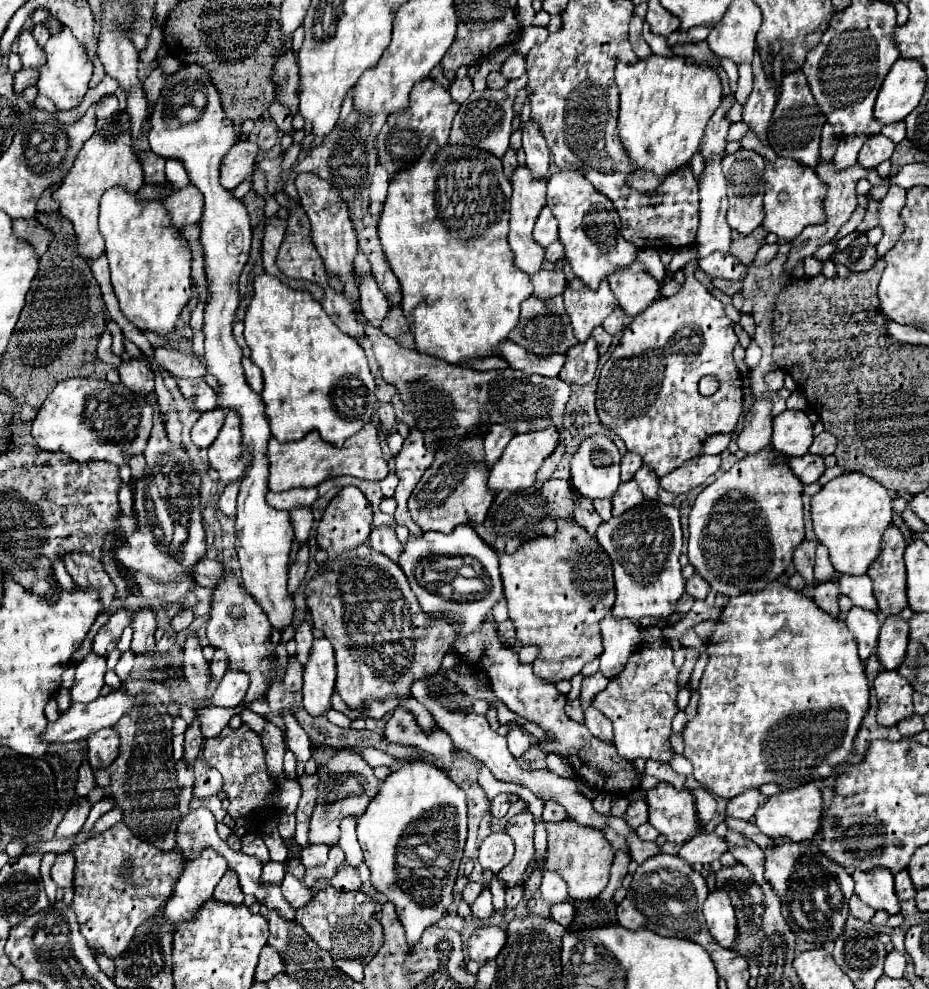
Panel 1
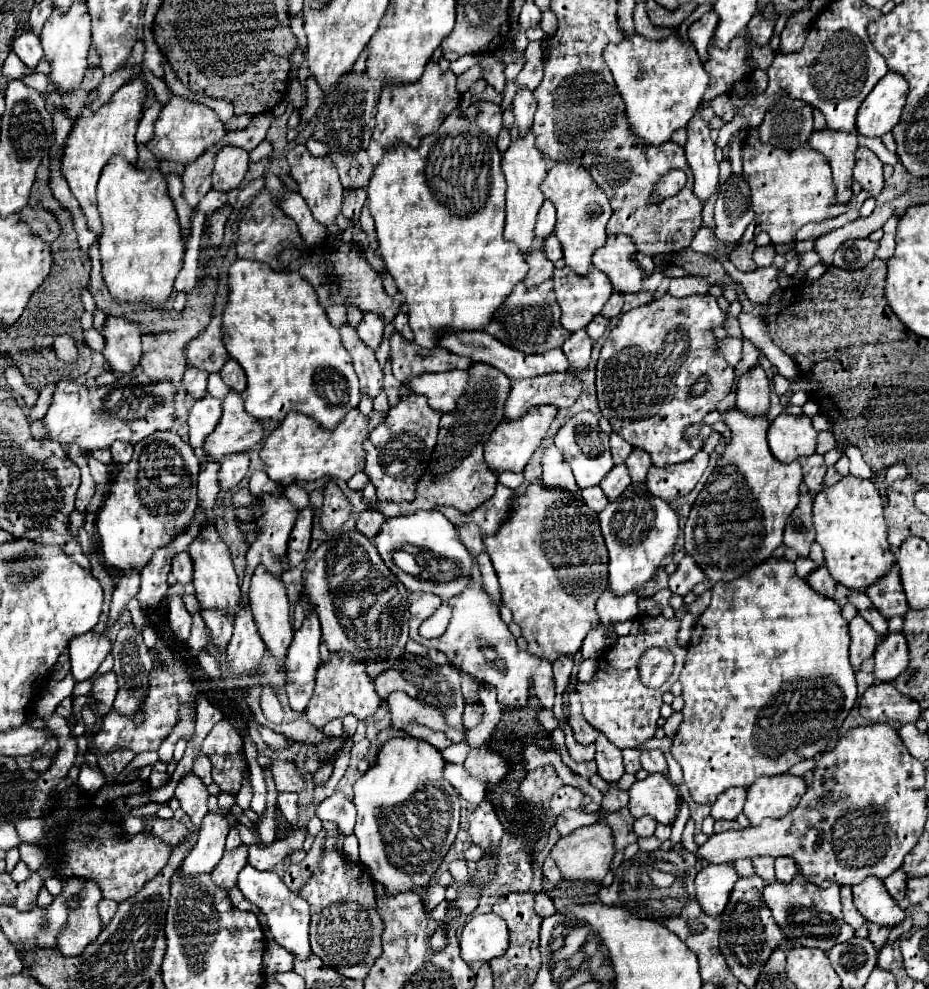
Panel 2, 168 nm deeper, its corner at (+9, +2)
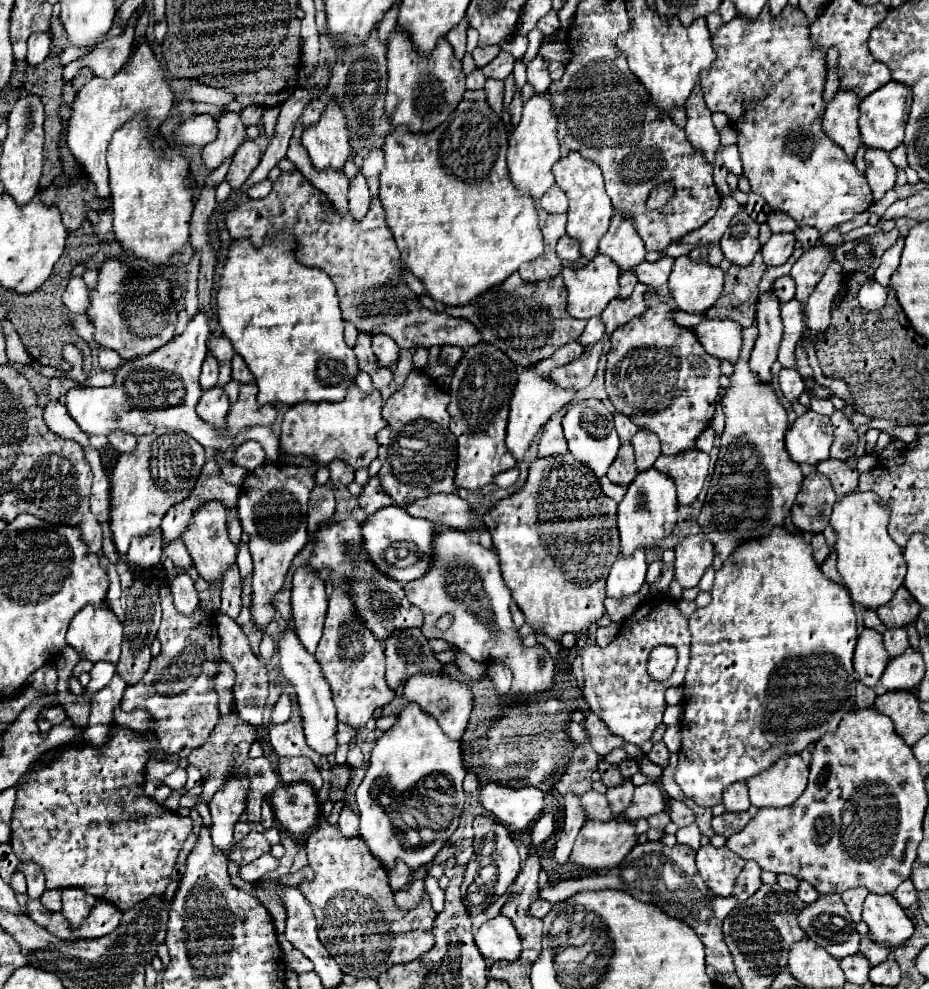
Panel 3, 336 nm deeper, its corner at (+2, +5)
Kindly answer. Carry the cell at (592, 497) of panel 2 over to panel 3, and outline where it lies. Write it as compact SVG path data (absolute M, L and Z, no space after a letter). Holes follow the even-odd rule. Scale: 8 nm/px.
M600 479L600 489L602 489L602 493L606 495L606 497L610 497L610 499L614 499L616 503L620 503L622 499L624 499L624 493L626 493L626 487L620 487L620 485L616 485L616 483L612 483L610 479Z

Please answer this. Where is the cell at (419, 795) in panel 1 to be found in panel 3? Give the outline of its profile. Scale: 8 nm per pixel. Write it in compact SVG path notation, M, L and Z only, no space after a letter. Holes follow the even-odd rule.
M408 703L396 725L376 741L368 771L356 789L360 835L386 869L402 861L416 873L448 843L464 809L464 775L460 743L448 739L436 719Z

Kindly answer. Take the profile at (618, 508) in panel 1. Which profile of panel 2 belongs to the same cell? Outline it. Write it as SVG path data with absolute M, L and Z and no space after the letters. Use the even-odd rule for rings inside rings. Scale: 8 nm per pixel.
M621 462L621 466L613 466L613 470L601 480L601 488L607 494L607 498L613 502L627 486L631 484L631 476L627 472L627 466Z

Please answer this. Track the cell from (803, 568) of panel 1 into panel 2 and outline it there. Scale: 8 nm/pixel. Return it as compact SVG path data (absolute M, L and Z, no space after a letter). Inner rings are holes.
M813 492L799 494L799 506L789 516L789 522L785 524L785 546L795 548L799 556L807 556L811 544L815 542L815 530L811 520L811 508L813 508Z

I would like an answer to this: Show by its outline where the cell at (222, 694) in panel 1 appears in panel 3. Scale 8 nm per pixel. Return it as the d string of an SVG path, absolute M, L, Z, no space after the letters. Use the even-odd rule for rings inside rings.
M264 463L256 471L248 473L248 479L240 489L238 513L240 513L242 529L250 535L248 545L254 561L250 615L258 631L264 631L270 625L276 613L272 601L276 599L276 595L284 585L292 559L308 543L306 509L308 509L310 491L314 489L316 469L318 467L304 469L304 467L294 467L284 463Z

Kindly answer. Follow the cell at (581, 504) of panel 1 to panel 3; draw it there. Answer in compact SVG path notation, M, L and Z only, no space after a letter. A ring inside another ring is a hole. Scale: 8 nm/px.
M564 409L558 411L556 415L552 415L552 419L546 423L544 433L540 437L540 445L538 445L538 455L540 457L564 457L568 453L568 443L564 439L560 421L564 417Z

